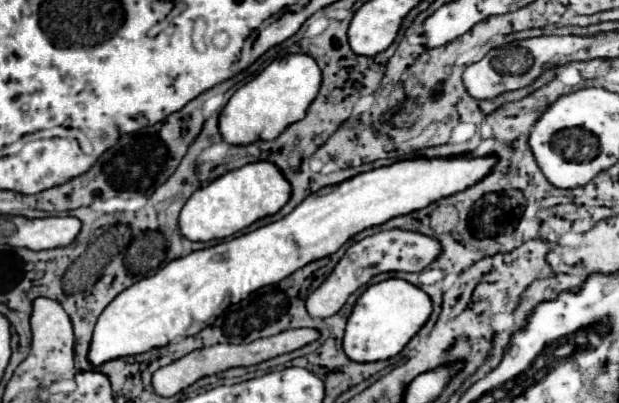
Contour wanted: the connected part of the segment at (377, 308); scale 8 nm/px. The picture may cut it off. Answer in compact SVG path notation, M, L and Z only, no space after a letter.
M389 278L379 284L369 286L357 300L345 328L343 336L343 348L345 354L353 362L377 362L387 360L391 356L397 356L407 342L425 326L433 310L433 302L429 294L425 294L419 286Z

